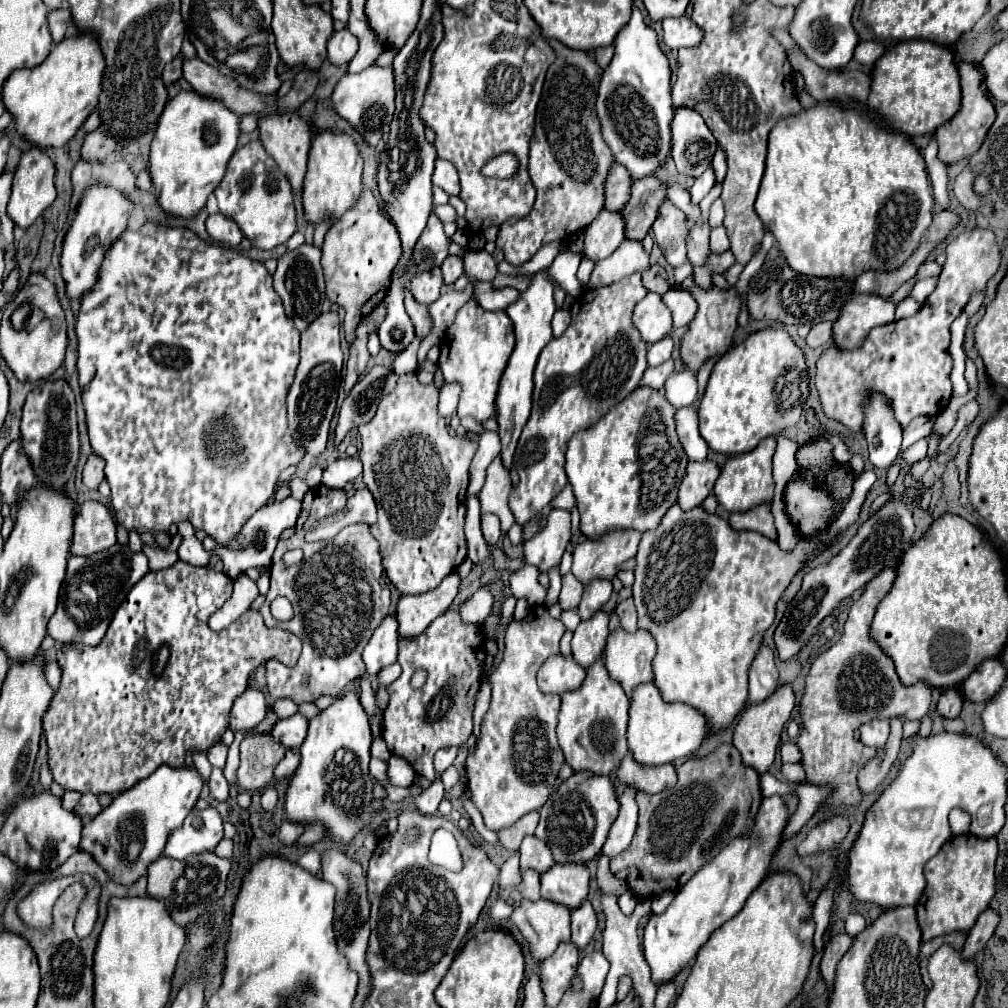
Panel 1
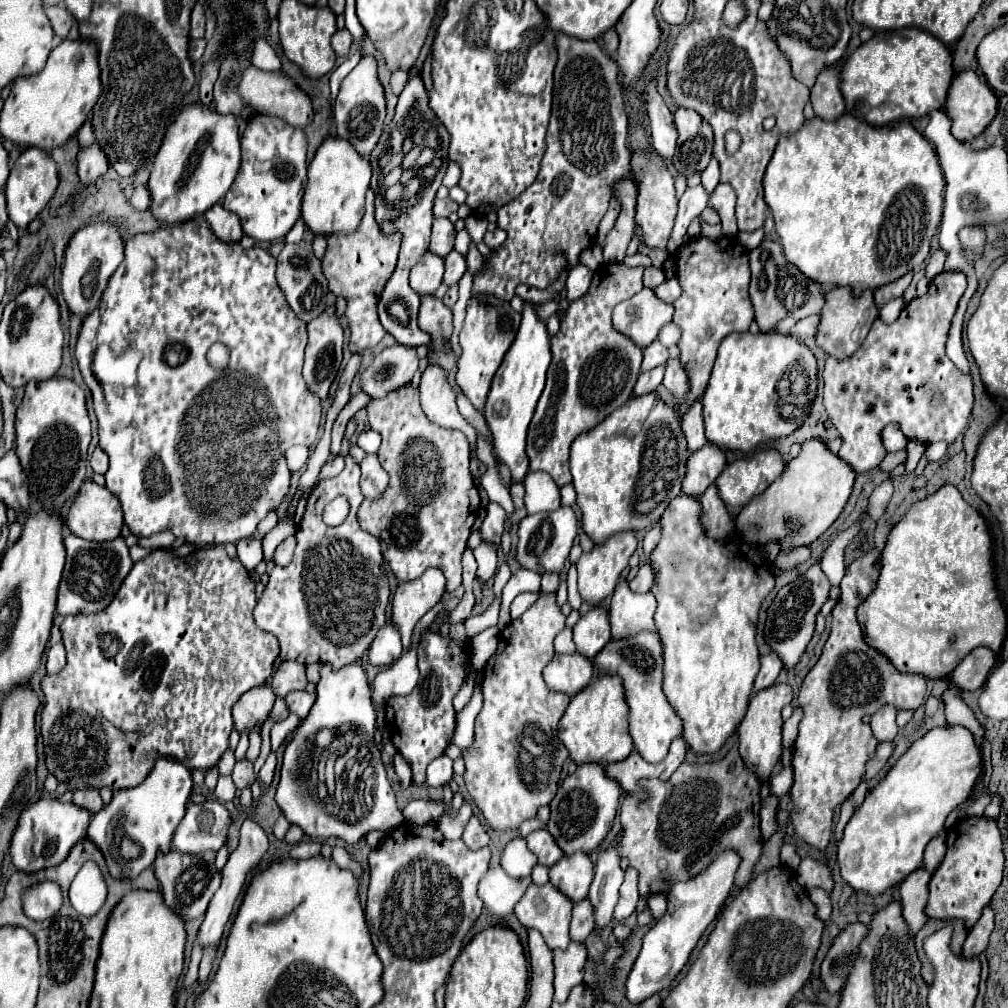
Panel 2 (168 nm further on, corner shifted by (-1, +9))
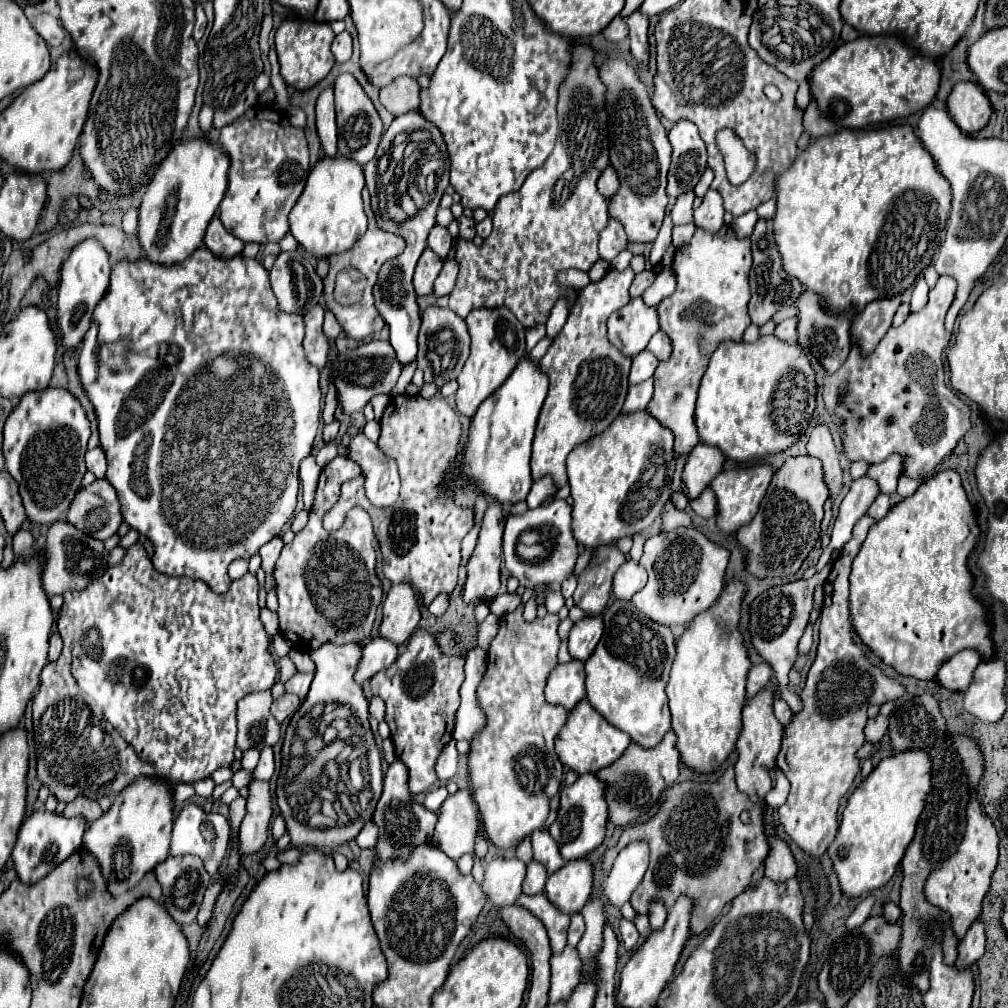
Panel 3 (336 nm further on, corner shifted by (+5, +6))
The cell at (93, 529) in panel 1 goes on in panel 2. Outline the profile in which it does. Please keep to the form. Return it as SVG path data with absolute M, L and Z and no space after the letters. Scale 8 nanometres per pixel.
M87 481L73 501L67 527L89 541L111 541L121 535L123 509L119 499L93 481Z

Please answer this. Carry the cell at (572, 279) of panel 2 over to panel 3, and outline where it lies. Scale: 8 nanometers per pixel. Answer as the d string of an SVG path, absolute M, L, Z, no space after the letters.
M563 296L557 300L557 304L553 306L553 310L549 312L549 318L547 318L547 336L549 338L555 338L557 332L565 326L565 320L569 316L569 298Z

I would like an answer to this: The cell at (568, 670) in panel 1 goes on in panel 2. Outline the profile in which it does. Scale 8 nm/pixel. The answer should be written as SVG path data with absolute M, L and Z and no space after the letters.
M573 653L573 655L555 655L553 661L543 671L545 683L549 689L567 693L569 697L577 695L585 689L593 679L593 665L587 657Z

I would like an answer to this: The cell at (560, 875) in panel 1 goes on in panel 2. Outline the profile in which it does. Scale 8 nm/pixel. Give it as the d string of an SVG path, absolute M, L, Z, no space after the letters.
M577 851L573 855L563 855L549 869L549 877L551 883L573 903L583 901L593 881L593 861L583 851Z

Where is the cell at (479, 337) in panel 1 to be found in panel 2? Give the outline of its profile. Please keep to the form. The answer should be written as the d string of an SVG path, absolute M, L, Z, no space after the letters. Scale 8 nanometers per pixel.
M493 295L469 299L469 303L467 303L467 317L465 317L463 329L459 333L461 357L459 357L457 385L465 391L465 395L469 397L469 401L473 403L473 407L477 411L483 411L483 407L485 407L493 375L497 373L507 349L515 341L519 323L521 323L521 313L517 313L507 301L501 301Z

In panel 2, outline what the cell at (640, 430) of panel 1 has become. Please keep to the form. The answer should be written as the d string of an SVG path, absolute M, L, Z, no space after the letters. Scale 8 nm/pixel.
M657 393L631 397L621 409L611 413L595 429L579 435L571 445L571 473L577 491L577 505L581 509L583 531L593 539L593 543L603 543L611 535L623 531L639 531L657 523L667 505L677 495L681 495L681 481L685 475L687 459L687 441L675 411L667 407L657 397Z

